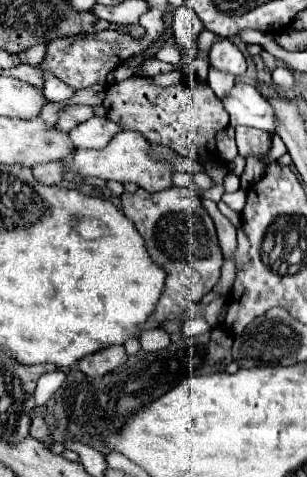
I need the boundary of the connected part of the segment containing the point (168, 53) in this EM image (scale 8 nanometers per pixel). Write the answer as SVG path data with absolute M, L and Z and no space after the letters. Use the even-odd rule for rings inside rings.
M171 38L167 40L167 46L165 48L161 48L159 52L157 52L157 60L163 60L163 62L169 62L169 64L179 64L179 52L175 50L175 46L171 44Z

